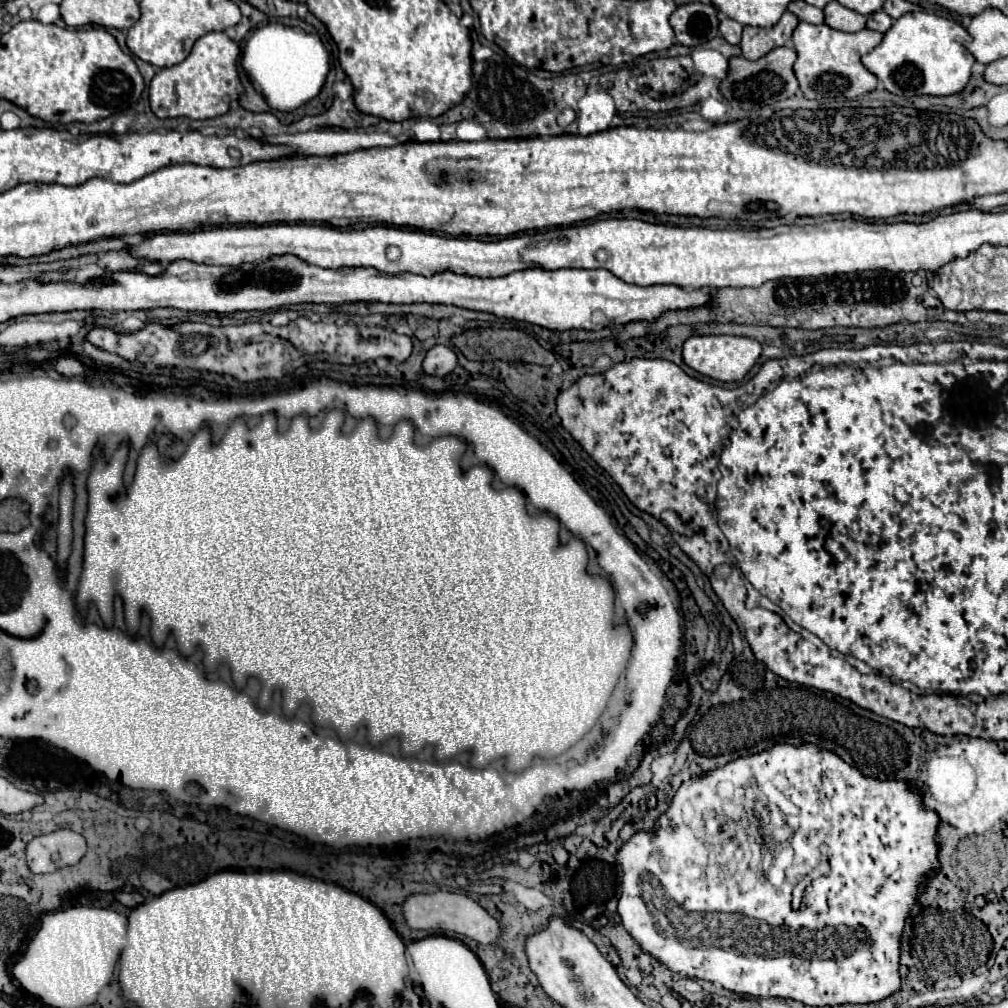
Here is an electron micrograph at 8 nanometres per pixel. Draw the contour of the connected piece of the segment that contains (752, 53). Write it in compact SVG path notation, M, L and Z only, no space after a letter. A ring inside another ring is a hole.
M785 12L773 28L745 26L743 38L741 38L741 44L739 44L741 50L743 50L743 58L757 60L757 58L765 56L769 50L789 44L791 34L793 34L797 24L799 24L797 16L791 14L791 12Z

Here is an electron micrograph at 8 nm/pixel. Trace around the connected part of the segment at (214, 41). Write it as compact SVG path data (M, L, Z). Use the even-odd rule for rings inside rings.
M209 32L201 36L189 56L175 66L161 68L149 84L149 104L155 116L175 118L187 116L193 120L205 120L221 116L229 110L231 102L239 100L243 86L237 72L239 46L225 32Z

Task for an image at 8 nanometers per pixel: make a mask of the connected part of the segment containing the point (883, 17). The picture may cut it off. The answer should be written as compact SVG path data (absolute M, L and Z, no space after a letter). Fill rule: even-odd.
M877 10L877 12L873 12L873 14L867 16L867 28L869 28L869 30L885 32L885 30L889 30L891 24L893 24L893 22L891 22L889 14L885 14L883 10Z

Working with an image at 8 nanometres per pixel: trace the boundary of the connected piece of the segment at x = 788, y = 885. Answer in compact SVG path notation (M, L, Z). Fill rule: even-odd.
M789 742L773 744L759 754L735 758L725 766L707 772L705 776L693 776L691 780L683 782L677 794L671 798L667 812L661 814L655 822L653 830L635 832L617 850L617 862L623 868L617 914L621 916L625 930L639 942L639 946L659 958L665 966L669 966L669 970L677 974L709 980L739 994L761 998L791 998L809 1006L881 1002L901 990L901 934L913 906L917 904L917 898L925 892L925 878L941 870L937 858L939 846L935 844L939 824L939 814L933 810L925 810L921 804L921 796L905 780L882 780L865 776L857 767L843 762L837 752L825 750L813 742L805 742L801 746L793 746ZM785 798L787 802L791 802L791 806L795 806L795 812L785 814ZM795 888L803 890L799 902L793 900Z

